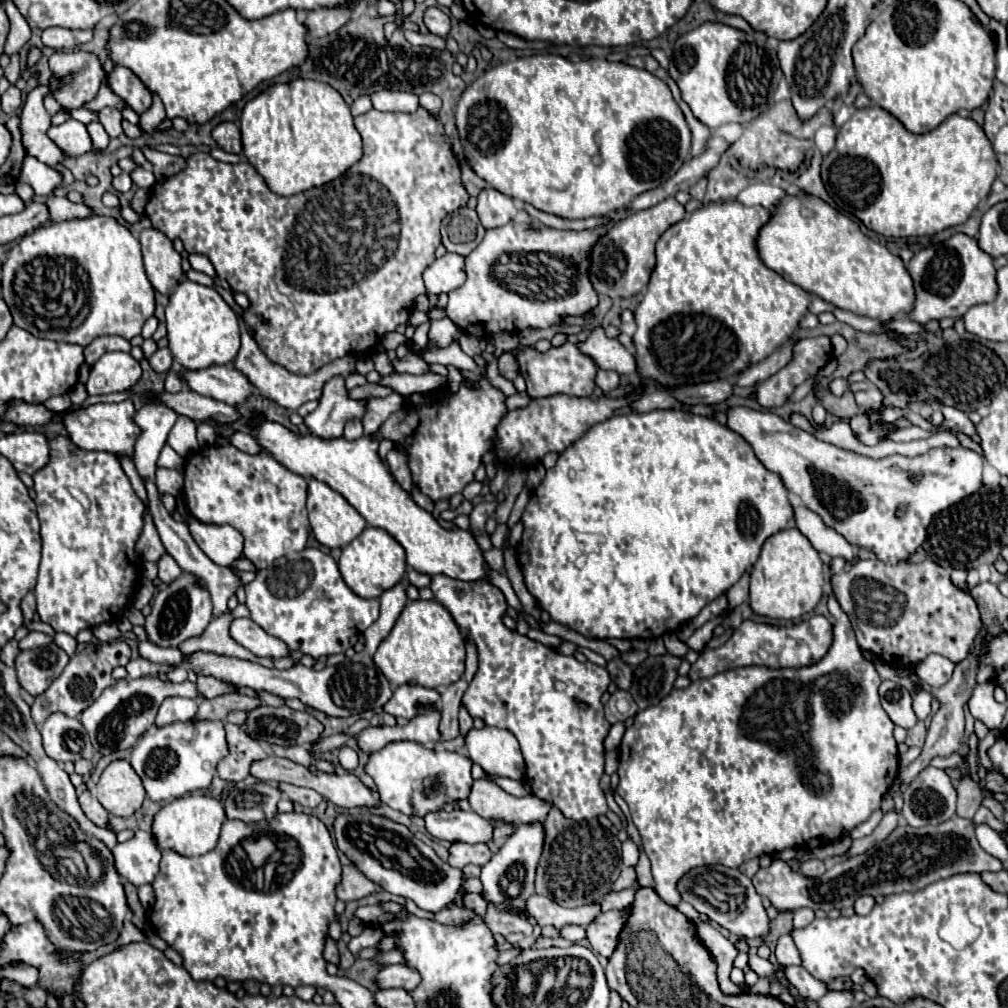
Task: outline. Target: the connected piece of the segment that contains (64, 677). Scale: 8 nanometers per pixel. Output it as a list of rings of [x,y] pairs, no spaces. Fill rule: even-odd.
[[[123,640],[111,642],[111,644],[87,644],[81,652],[77,652],[69,664],[65,666],[63,674],[53,680],[53,684],[35,698],[33,706],[31,706],[31,716],[35,720],[37,726],[41,726],[53,712],[63,712],[69,718],[77,718],[77,714],[81,714],[89,704],[93,704],[93,700],[97,700],[97,696],[101,696],[101,692],[113,684],[111,678],[111,670],[115,666],[125,666],[129,662],[131,650]]]

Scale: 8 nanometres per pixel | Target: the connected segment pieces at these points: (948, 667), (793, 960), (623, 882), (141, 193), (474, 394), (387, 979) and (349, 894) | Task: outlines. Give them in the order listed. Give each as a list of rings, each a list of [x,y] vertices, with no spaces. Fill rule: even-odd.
[[[931,654],[921,664],[917,664],[915,670],[925,684],[929,684],[931,688],[939,688],[951,678],[953,668],[955,668],[955,664],[951,660],[945,660],[945,656]]]
[[[783,934],[779,936],[777,940],[777,946],[775,946],[775,958],[777,958],[777,964],[779,966],[789,966],[789,964],[801,964],[801,958],[799,958],[799,952],[791,940],[789,934]]]
[[[623,866],[619,878],[615,880],[613,892],[617,892],[617,890],[625,890],[625,888],[631,888],[633,884],[635,884],[635,868],[633,868],[633,866]]]
[[[139,188],[137,192],[135,192],[135,198],[133,198],[133,210],[137,212],[137,214],[143,214],[143,210],[145,210],[145,204],[147,204],[147,194],[149,194],[149,190],[145,190],[145,188]]]
[[[487,378],[477,382],[475,390],[461,386],[459,392],[449,398],[443,396],[437,400],[441,402],[419,408],[403,406],[399,412],[391,414],[373,436],[377,440],[389,438],[407,450],[413,480],[433,502],[451,498],[473,480],[473,474],[481,464],[481,456],[493,448],[495,426],[507,412],[505,396],[493,388]]]
[[[383,966],[375,976],[377,988],[405,988],[411,990],[419,984],[419,974],[407,966]]]
[[[353,864],[343,866],[343,874],[341,874],[341,882],[337,884],[335,892],[337,898],[349,902],[349,900],[357,900],[363,898],[375,890],[381,890],[377,884],[373,884],[369,878],[365,878]]]

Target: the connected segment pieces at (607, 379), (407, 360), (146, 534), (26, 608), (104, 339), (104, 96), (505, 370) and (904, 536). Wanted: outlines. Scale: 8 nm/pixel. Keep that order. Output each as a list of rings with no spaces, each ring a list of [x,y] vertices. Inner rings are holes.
[[[599,370],[595,376],[595,384],[607,394],[619,386],[619,374],[611,370]]]
[[[407,354],[403,360],[393,360],[393,366],[397,372],[409,372],[409,374],[425,374],[429,372],[429,364],[425,362],[423,356],[415,356],[415,354]]]
[[[149,512],[145,514],[145,528],[143,528],[143,534],[137,542],[137,550],[145,560],[153,560],[153,562],[157,562],[157,558],[167,554],[165,546],[161,544],[161,538],[157,536],[157,530],[153,526],[153,518]]]
[[[29,592],[23,602],[21,602],[21,610],[23,610],[23,616],[25,616],[25,624],[29,624],[35,616],[35,596]]]
[[[99,336],[99,338],[93,340],[89,346],[83,348],[85,362],[87,362],[87,364],[93,364],[101,354],[113,352],[113,350],[129,352],[129,350],[131,350],[131,344],[129,344],[127,340],[121,340],[121,336]]]
[[[102,83],[97,97],[91,102],[85,103],[83,107],[95,112],[99,112],[106,106],[114,107],[121,111],[125,108],[125,104],[126,102],[121,97],[117,96],[108,86]]]
[[[503,352],[503,354],[497,358],[497,366],[499,366],[499,374],[505,376],[507,380],[513,380],[513,378],[517,376],[517,372],[519,372],[515,356],[509,354],[509,352]]]
[[[735,406],[727,410],[727,426],[741,434],[755,450],[755,456],[763,462],[765,468],[779,474],[787,490],[801,496],[807,508],[817,512],[827,526],[835,528],[845,540],[859,548],[869,548],[877,554],[879,560],[895,564],[899,560],[907,560],[927,538],[927,520],[933,518],[937,512],[947,510],[949,506],[957,504],[965,496],[977,492],[981,482],[981,468],[983,458],[969,450],[969,448],[933,448],[923,456],[907,458],[907,456],[887,456],[881,460],[873,460],[855,452],[841,450],[833,444],[817,440],[813,434],[791,426],[787,420],[775,416],[773,412],[751,410],[745,406]],[[899,504],[907,504],[907,512],[903,518],[895,516]]]

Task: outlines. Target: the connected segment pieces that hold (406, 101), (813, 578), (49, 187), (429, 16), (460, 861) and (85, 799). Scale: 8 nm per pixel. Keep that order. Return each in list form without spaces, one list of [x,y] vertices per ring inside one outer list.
[[[383,90],[375,92],[371,96],[373,106],[377,110],[389,110],[389,112],[415,112],[419,108],[419,96],[401,92],[400,90]]]
[[[787,528],[769,536],[761,548],[761,554],[751,570],[751,596],[749,604],[753,612],[769,618],[799,618],[811,612],[823,596],[825,570],[819,552],[811,542],[797,530]]]
[[[25,156],[19,180],[27,182],[37,196],[49,196],[63,180],[63,174],[33,156]]]
[[[427,8],[425,24],[427,24],[429,32],[433,32],[437,36],[447,36],[451,30],[451,18],[439,8]]]
[[[451,844],[447,862],[455,868],[463,868],[465,864],[483,866],[489,858],[491,850],[487,844]]]
[[[81,792],[79,794],[79,804],[81,804],[81,810],[85,812],[85,816],[97,824],[97,826],[107,826],[107,810],[99,804],[99,800],[91,794],[91,792]]]

